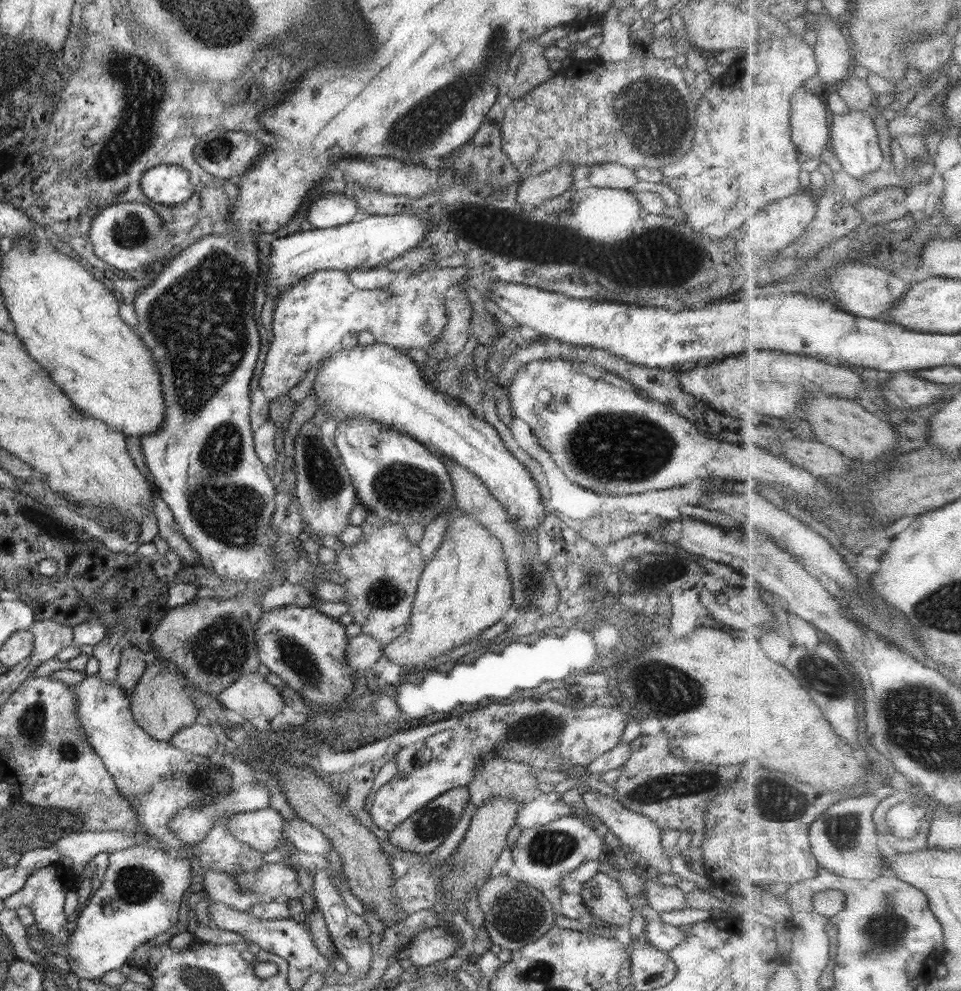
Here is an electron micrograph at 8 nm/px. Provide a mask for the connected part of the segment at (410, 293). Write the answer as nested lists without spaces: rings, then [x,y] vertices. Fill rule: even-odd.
[[[464,266],[431,267],[421,274],[412,276],[410,272],[398,273],[394,279],[376,290],[360,290],[350,282],[346,271],[342,270],[318,270],[314,274],[306,276],[304,280],[296,282],[292,288],[284,290],[279,295],[274,307],[274,322],[272,322],[272,339],[270,348],[264,358],[264,368],[260,376],[259,387],[265,395],[266,402],[276,401],[282,398],[288,389],[293,388],[309,370],[318,366],[318,362],[330,354],[341,351],[342,338],[348,332],[371,332],[376,343],[384,343],[396,348],[411,348],[434,350],[434,344],[444,332],[446,326],[446,301],[452,288],[466,275]]]

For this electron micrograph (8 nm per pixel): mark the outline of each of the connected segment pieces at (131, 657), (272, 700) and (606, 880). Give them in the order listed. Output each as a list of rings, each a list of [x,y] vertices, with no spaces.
[[[129,642],[124,644],[121,650],[120,664],[117,668],[117,682],[120,688],[124,690],[124,694],[130,697],[134,692],[138,680],[142,678],[142,674],[146,670],[148,659],[138,648],[130,645]]]
[[[257,671],[238,676],[234,684],[224,688],[216,697],[226,709],[233,710],[246,720],[266,716],[272,721],[285,708],[280,691],[268,684]]]
[[[601,871],[582,883],[580,896],[592,915],[606,923],[621,926],[633,917],[634,910],[626,899],[624,888],[614,877]]]

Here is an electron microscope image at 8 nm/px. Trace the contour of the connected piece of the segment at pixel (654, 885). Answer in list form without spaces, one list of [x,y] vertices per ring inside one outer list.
[[[652,870],[646,871],[646,882],[644,896],[647,904],[660,914],[684,910],[688,907],[686,892],[682,891],[675,883],[666,885],[652,880]]]

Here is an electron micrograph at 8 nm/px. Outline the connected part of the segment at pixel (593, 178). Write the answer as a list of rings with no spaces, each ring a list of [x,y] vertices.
[[[603,163],[591,167],[590,176],[585,182],[590,186],[628,191],[639,181],[634,171],[620,164]]]

